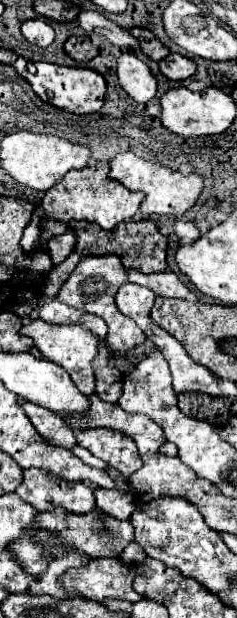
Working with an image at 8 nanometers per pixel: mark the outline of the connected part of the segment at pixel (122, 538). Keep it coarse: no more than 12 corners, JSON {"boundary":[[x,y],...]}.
{"boundary":[[93,509],[39,513],[39,525],[61,533],[67,547],[117,557],[133,525]]}

